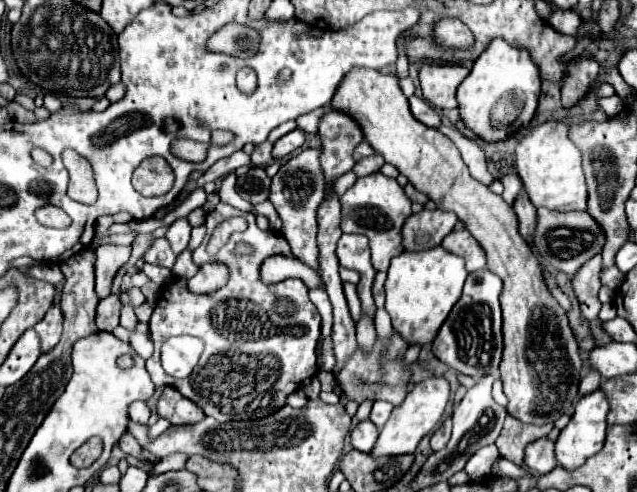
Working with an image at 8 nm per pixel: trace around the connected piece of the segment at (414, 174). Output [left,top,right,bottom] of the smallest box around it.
[332,69,584,425]

